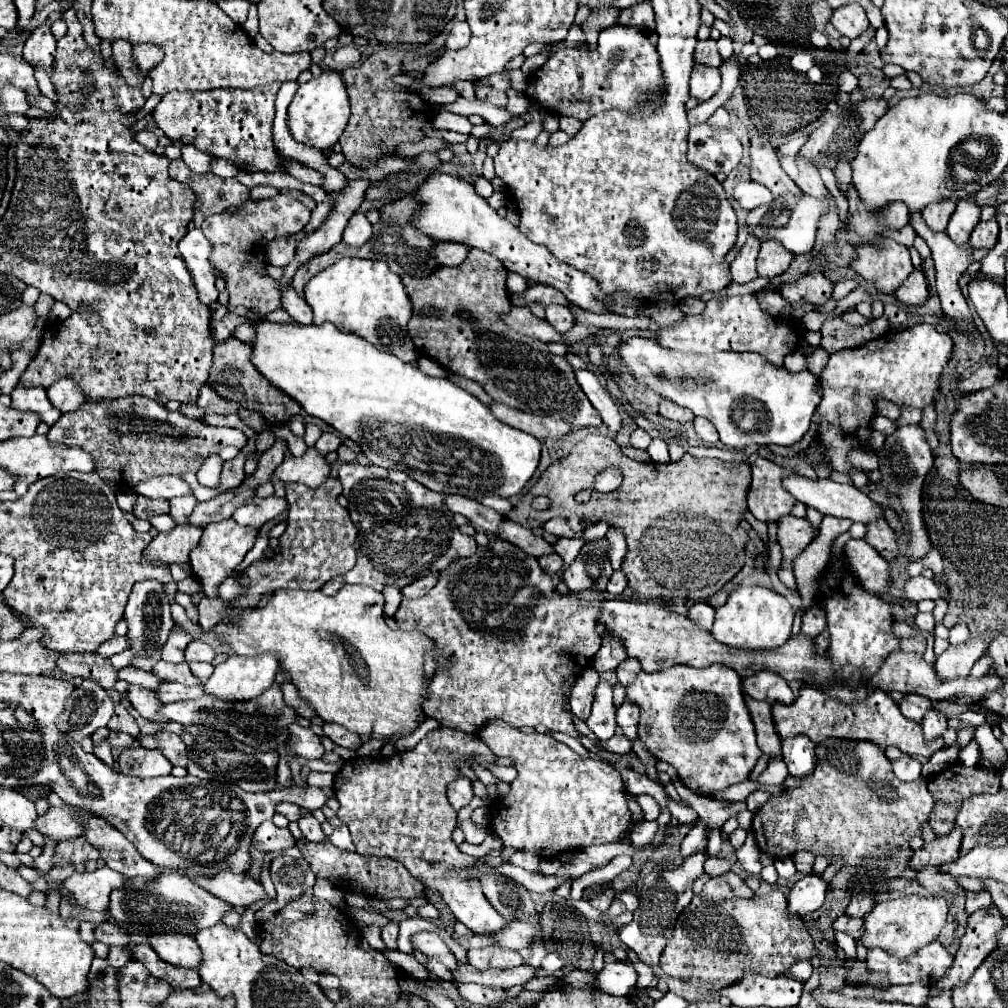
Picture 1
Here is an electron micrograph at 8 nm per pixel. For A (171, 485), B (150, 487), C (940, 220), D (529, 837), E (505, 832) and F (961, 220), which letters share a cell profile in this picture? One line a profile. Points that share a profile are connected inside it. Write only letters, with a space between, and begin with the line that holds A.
A B
C
D E
F

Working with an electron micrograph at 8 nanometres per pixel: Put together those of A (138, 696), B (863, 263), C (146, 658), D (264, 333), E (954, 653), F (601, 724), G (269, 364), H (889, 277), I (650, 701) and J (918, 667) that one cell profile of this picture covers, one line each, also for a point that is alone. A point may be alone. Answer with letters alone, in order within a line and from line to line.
A
B H
C
D G
E
F
I
J

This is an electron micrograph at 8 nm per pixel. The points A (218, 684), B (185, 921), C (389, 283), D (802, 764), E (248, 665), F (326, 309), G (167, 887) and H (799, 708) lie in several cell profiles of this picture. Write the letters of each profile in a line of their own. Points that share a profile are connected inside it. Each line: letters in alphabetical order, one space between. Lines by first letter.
A E
B G
C F
D
H

